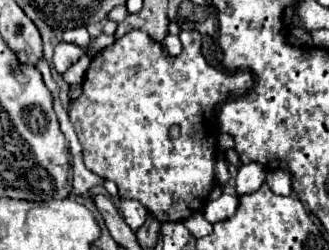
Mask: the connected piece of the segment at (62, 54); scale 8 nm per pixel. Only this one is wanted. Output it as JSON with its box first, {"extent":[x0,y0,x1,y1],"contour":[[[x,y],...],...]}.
{"extent":[54,43,84,75],"contour":[[[58,43],[54,49],[54,69],[62,75],[72,63],[76,63],[80,59],[84,51],[80,47],[74,47],[72,43]]]}

